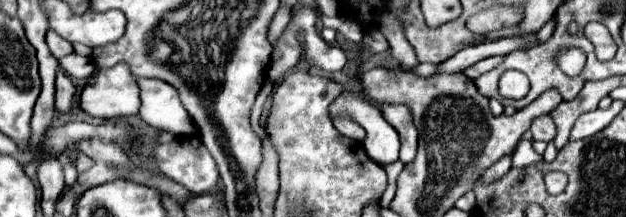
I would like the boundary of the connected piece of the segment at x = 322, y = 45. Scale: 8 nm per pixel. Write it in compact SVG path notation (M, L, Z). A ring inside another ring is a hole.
M303 28L305 32L305 58L311 66L323 70L323 72L339 72L342 70L347 58L341 48L331 48L319 32L309 32L309 28Z

